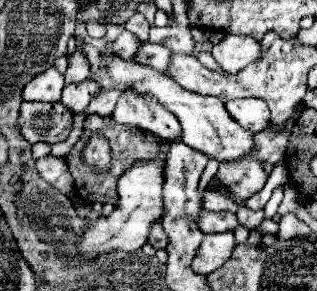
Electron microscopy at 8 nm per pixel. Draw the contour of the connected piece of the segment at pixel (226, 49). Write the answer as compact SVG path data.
M226 35L226 39L212 49L212 57L226 73L242 71L248 63L260 59L260 55L260 41L244 35Z

